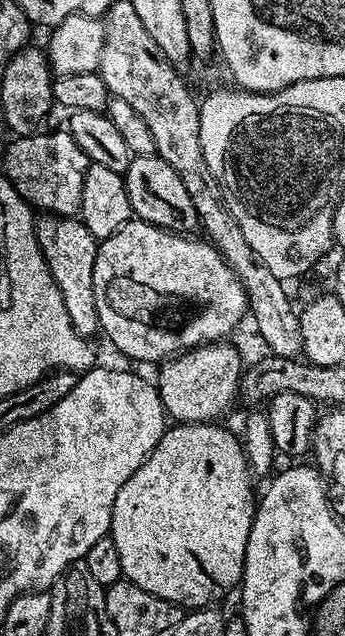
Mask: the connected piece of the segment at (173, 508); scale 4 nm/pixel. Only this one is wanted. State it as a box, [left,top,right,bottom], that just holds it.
[108,422,256,610]

